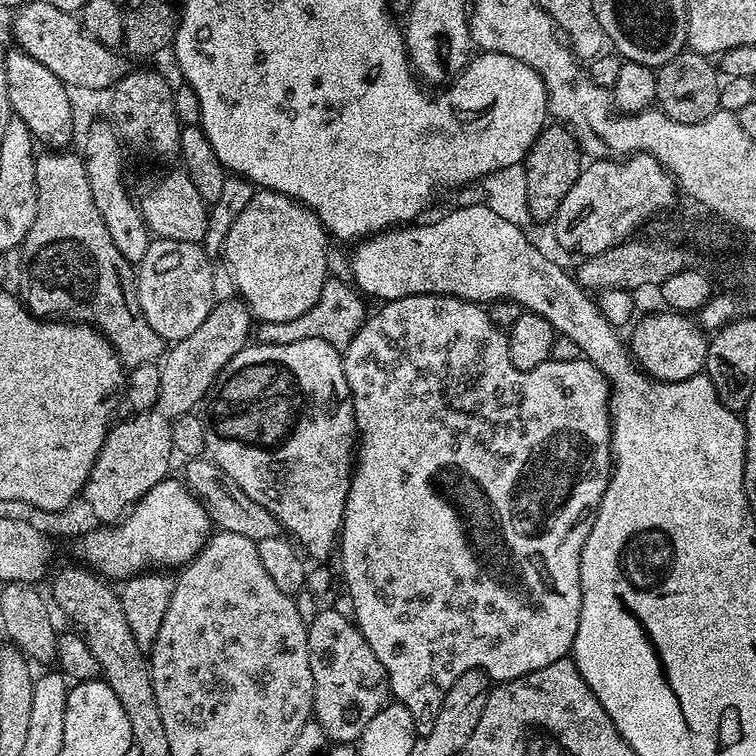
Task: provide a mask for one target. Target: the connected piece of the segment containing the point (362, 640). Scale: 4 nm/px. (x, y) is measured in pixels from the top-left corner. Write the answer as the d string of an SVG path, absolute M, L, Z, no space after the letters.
M325 607L314 618L314 622L308 625L308 653L310 654L310 674L314 674L314 698L312 699L312 711L316 723L322 726L325 737L329 741L337 744L352 744L359 741L362 730L366 730L366 726L370 723L370 718L374 718L374 714L378 714L378 710L382 710L385 704L389 703L390 693L388 690L388 675L382 666L382 662L378 662L378 658L374 654L374 650L370 650L370 646L366 642L366 638L356 627L355 623L347 615L343 616L340 612L335 612L332 608Z

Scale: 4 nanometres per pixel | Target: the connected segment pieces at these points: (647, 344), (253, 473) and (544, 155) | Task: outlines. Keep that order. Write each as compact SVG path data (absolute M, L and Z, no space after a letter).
M659 310L652 312L649 316L644 316L640 321L635 321L636 329L632 332L630 339L630 355L648 376L653 376L656 380L662 382L682 382L686 378L694 378L704 372L704 363L708 353L709 337L705 329L701 328L699 323L691 315L682 312L673 312L671 310Z
M308 335L300 341L287 342L286 345L249 343L238 354L234 354L234 358L230 358L230 362L226 362L226 366L218 374L218 378L212 384L212 391L206 397L207 408L208 416L206 415L204 420L204 447L212 463L217 464L227 476L234 478L234 482L238 482L238 486L242 486L242 490L246 490L246 494L250 494L250 498L254 498L254 502L258 502L258 506L266 506L266 510L270 510L270 514L274 514L274 518L278 518L281 529L285 533L289 532L287 535L297 545L302 546L303 551L309 557L312 555L316 562L326 561L324 559L331 552L333 555L334 549L337 547L340 528L344 524L346 498L350 490L354 467L354 445L358 440L352 395L350 386L346 382L346 370L341 349L335 348L322 338L312 338Z
M559 122L549 123L540 131L539 138L532 143L532 149L522 161L526 174L526 190L528 191L529 214L533 221L551 221L556 215L562 198L574 186L580 176L582 153L580 144L570 129Z

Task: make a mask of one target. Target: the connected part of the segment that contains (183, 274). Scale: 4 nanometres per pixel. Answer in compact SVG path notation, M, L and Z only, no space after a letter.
M153 239L135 274L138 306L142 306L142 314L146 314L146 322L150 322L154 334L166 342L175 342L190 338L190 334L206 322L206 314L210 314L214 303L212 291L216 288L211 263L213 261L200 244Z

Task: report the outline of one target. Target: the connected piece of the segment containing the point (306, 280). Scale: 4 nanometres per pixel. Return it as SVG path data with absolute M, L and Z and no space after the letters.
M257 190L254 198L250 198L250 203L246 205L246 210L238 214L238 222L230 226L230 234L226 234L222 260L228 263L228 268L232 271L232 280L240 291L237 292L239 299L248 305L248 311L257 321L288 322L304 317L318 302L323 284L330 277L328 240L330 241L330 236L323 222L299 200L292 200L281 192Z

